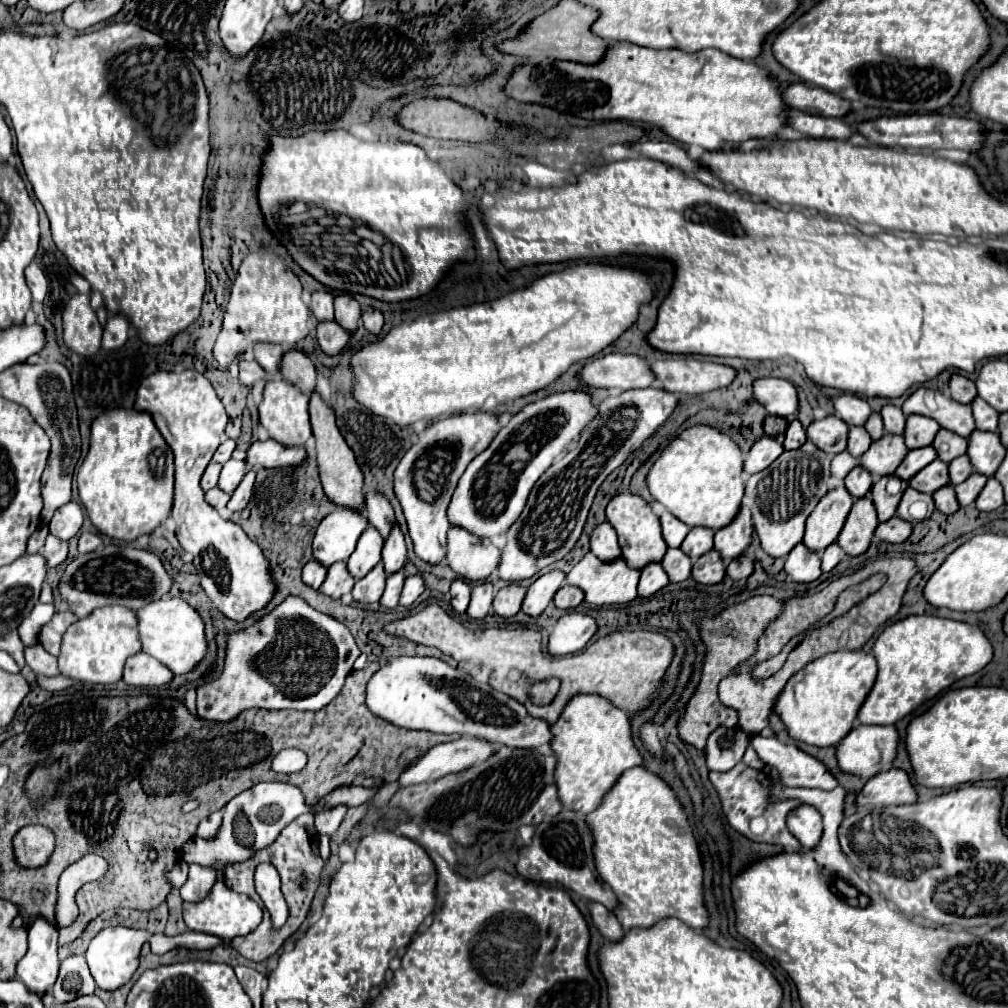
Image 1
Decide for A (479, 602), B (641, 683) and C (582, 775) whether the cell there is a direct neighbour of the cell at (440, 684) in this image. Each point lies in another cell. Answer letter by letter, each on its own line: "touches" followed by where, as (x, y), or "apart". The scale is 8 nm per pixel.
A: apart
B: touches (518, 702)
C: touches (550, 733)

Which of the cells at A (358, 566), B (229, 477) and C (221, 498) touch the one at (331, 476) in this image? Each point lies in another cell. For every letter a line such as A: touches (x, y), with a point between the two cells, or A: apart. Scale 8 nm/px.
A: apart
B: apart
C: apart

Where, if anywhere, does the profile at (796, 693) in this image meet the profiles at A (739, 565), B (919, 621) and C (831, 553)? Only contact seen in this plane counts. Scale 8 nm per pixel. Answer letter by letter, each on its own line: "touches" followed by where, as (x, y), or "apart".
A: apart
B: touches (871, 688)
C: apart

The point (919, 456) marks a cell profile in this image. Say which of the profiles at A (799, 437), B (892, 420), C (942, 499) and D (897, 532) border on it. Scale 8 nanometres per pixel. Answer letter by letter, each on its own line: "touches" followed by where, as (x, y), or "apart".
A: apart
B: apart
C: apart
D: apart

